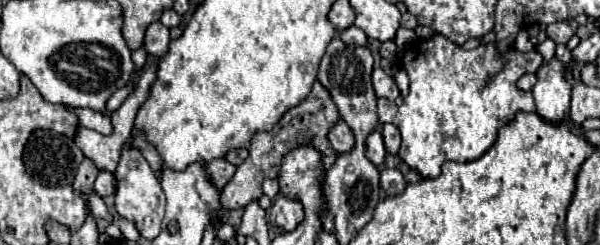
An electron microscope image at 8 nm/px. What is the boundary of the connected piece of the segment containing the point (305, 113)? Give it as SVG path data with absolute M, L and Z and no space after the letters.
M314 83L310 95L296 107L292 107L290 111L284 113L284 117L276 123L276 127L268 133L254 133L252 141L250 141L250 155L248 159L236 169L236 175L232 177L232 181L222 189L222 207L226 211L230 209L240 209L250 205L252 201L262 197L262 183L268 177L278 177L280 175L280 167L282 167L282 157L286 153L290 153L292 149L300 147L300 145L310 145L314 147L320 155L322 155L322 169L328 171L334 165L334 159L338 157L338 153L330 147L326 135L330 133L330 127L334 127L334 123L338 123L340 115L338 115L338 107L334 107L334 101L330 99L330 93L326 91L326 87L322 87L322 83Z

